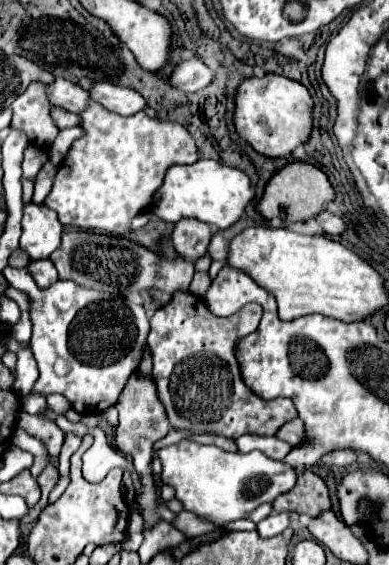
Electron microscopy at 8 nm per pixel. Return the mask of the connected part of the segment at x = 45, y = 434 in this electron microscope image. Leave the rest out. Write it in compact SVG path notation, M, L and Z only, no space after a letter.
M20 412L16 424L22 426L28 434L36 436L38 440L42 440L48 446L48 452L50 452L50 456L54 460L60 456L60 448L64 444L64 436L66 434L54 422L50 422L46 418L40 418L40 416L32 416L32 414Z

